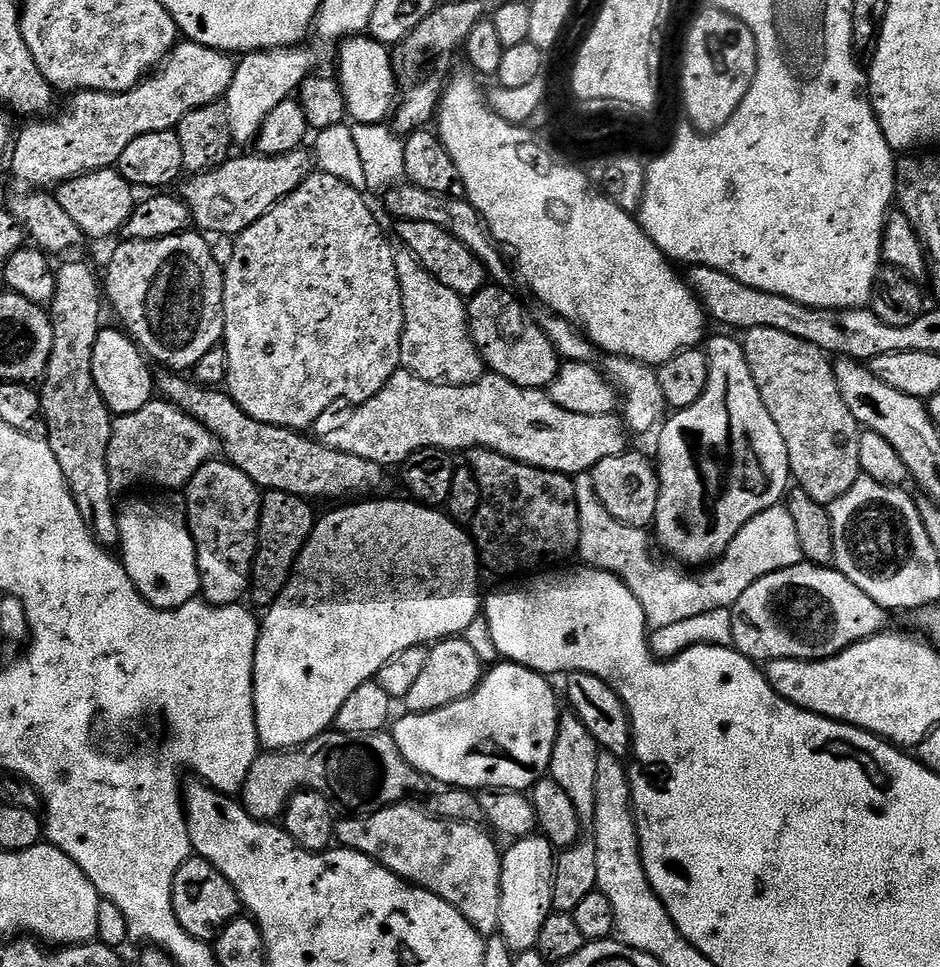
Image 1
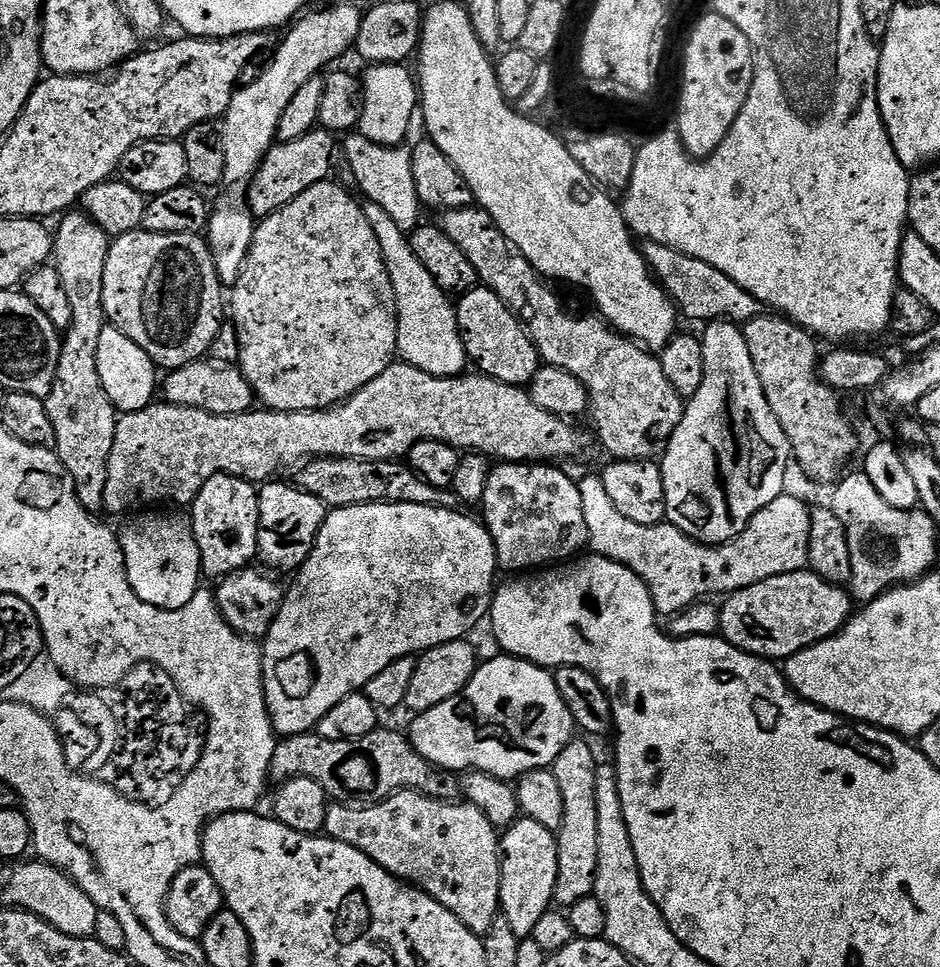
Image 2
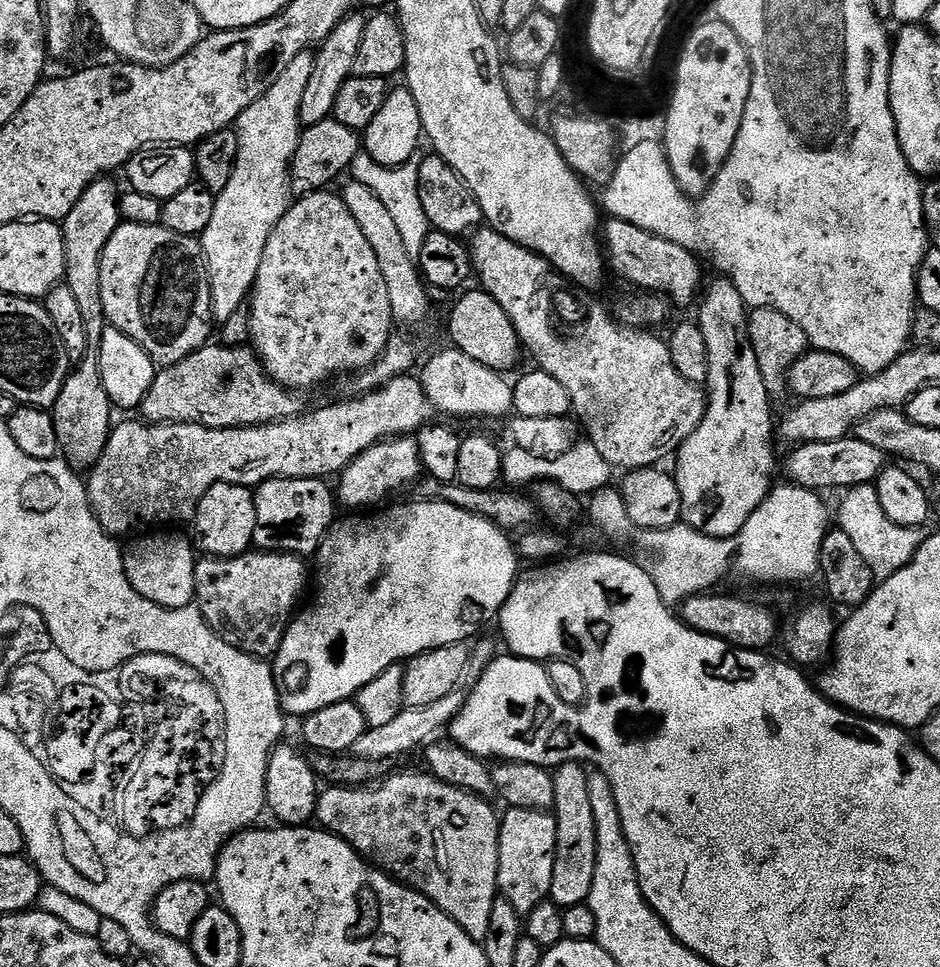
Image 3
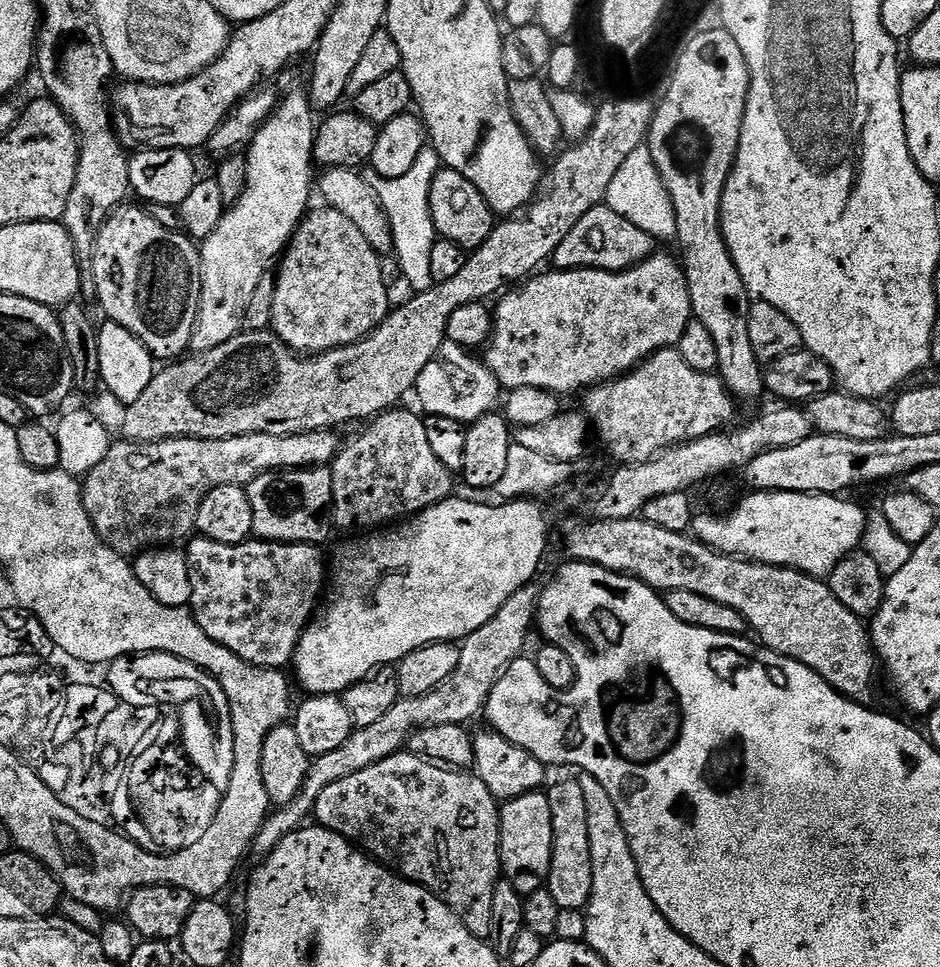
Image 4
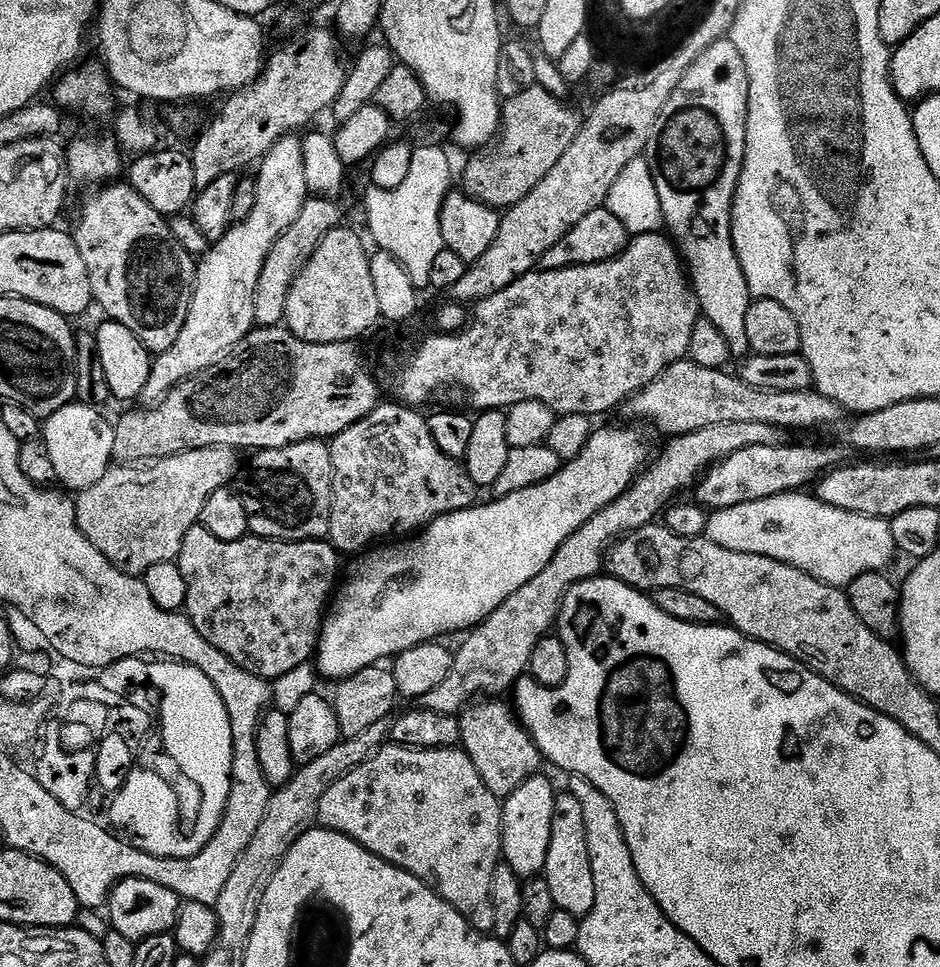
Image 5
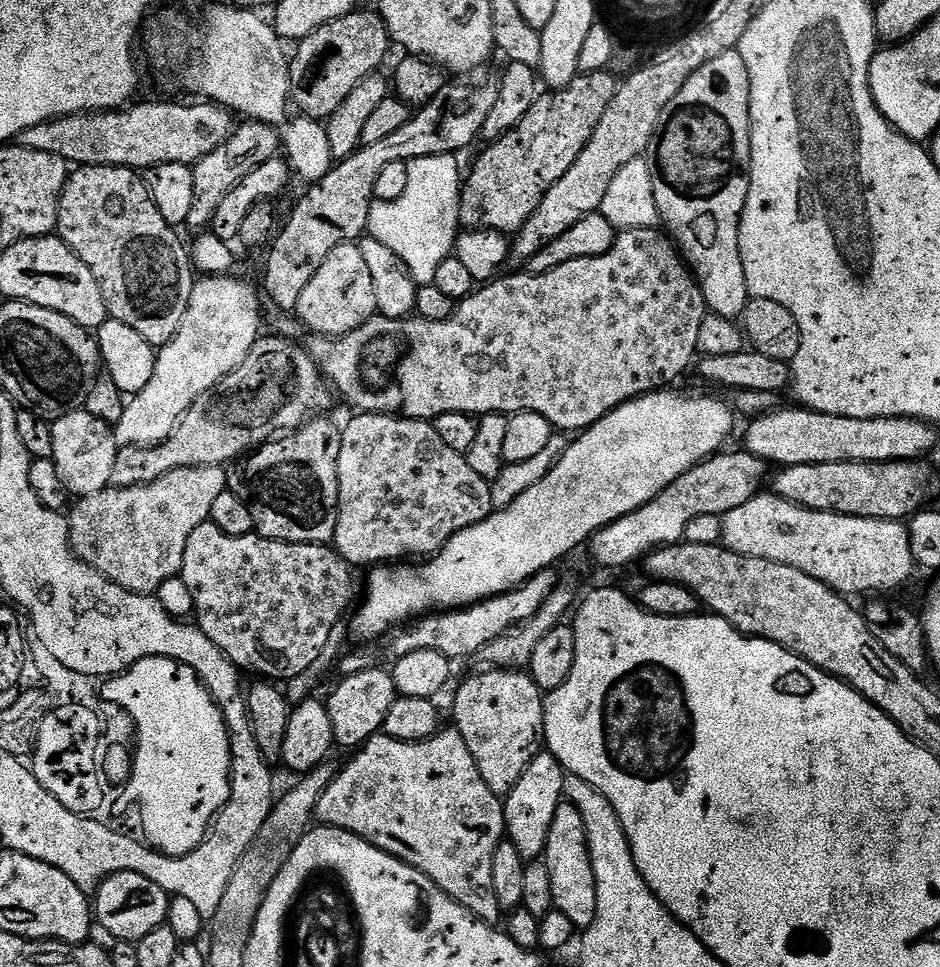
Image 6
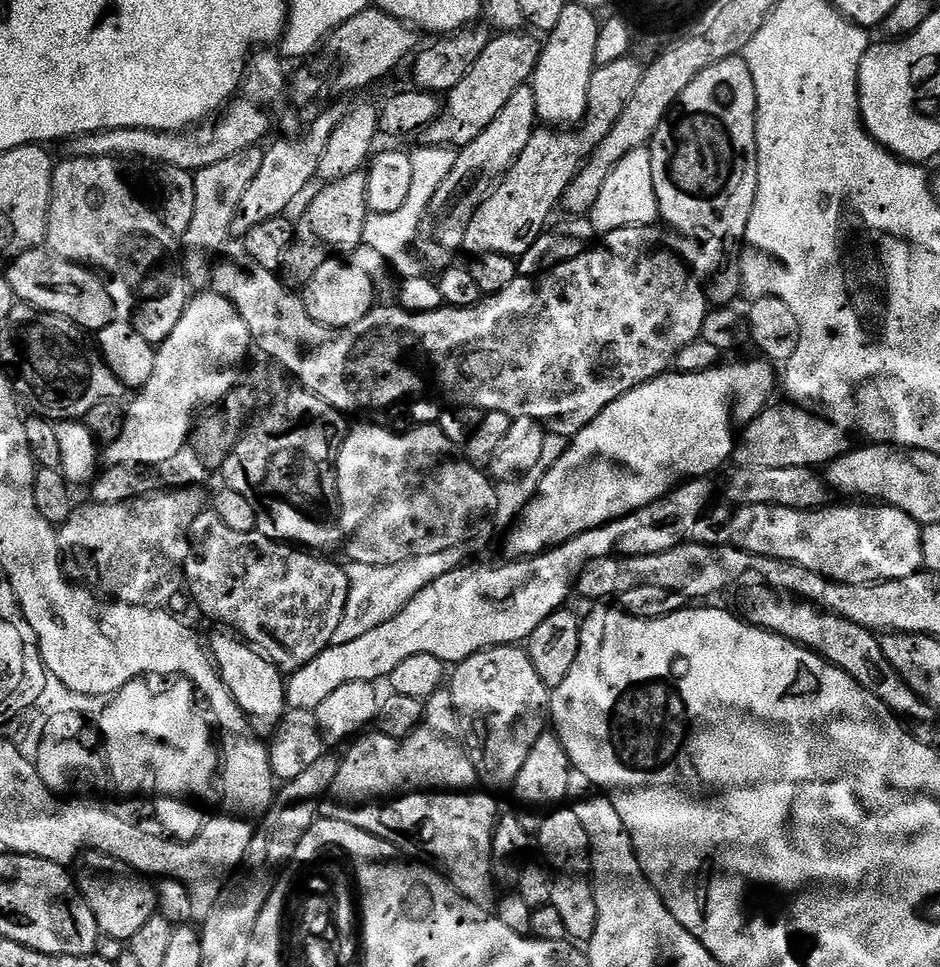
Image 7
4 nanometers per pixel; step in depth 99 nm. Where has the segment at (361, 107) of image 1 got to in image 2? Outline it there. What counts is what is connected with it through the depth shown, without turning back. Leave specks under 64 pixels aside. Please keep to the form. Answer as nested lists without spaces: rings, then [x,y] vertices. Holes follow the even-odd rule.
[[[374,64],[371,65],[367,70],[368,73],[363,73],[362,83],[364,85],[364,105],[362,106],[362,118],[360,119],[358,130],[361,134],[363,134],[366,138],[370,138],[370,142],[374,142],[375,144],[381,144],[382,146],[386,146],[387,148],[395,148],[397,146],[403,145],[405,143],[404,139],[408,136],[408,131],[412,128],[412,119],[417,119],[418,116],[418,84],[414,79],[413,73],[412,76],[407,72],[407,67],[404,64]]]

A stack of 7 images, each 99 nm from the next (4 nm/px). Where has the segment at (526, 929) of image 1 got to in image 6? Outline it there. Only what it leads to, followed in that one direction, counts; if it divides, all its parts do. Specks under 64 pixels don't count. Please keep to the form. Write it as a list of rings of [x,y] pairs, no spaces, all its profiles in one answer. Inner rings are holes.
[[[542,750],[532,759],[530,766],[526,766],[526,774],[518,778],[518,786],[514,786],[514,790],[510,790],[510,794],[503,801],[507,839],[514,846],[518,846],[518,854],[522,854],[525,862],[543,857],[546,838],[550,838],[550,822],[554,822],[554,810],[558,810],[558,806],[565,799],[565,775],[558,758],[554,758],[551,752]]]

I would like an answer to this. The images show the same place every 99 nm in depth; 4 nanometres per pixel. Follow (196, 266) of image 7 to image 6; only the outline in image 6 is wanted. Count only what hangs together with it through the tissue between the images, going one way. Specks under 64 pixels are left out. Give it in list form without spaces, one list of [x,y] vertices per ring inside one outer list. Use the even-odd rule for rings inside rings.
[[[248,120],[244,125],[233,127],[231,134],[210,154],[206,154],[197,164],[191,165],[194,174],[194,202],[190,205],[189,229],[204,230],[211,225],[214,210],[218,210],[218,202],[238,184],[250,170],[262,166],[262,162],[277,159],[282,148],[282,136],[271,124],[263,124],[258,120]]]

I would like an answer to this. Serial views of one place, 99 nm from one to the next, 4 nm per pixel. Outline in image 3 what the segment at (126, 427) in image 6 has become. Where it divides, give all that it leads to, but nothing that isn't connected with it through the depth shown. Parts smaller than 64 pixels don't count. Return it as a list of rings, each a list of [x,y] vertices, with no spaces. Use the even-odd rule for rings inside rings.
[[[311,51],[298,54],[286,70],[276,77],[276,81],[238,117],[234,131],[238,138],[238,158],[236,169],[226,186],[216,196],[214,214],[210,217],[210,226],[206,226],[203,236],[199,237],[204,248],[204,261],[208,263],[208,277],[210,278],[210,298],[212,299],[213,321],[223,322],[232,317],[234,310],[245,307],[246,301],[252,295],[252,288],[258,278],[258,266],[262,266],[262,250],[266,250],[266,242],[278,226],[278,222],[288,213],[294,200],[294,193],[290,183],[290,169],[292,160],[298,150],[302,125],[300,123],[300,107],[302,94],[306,94],[306,82],[310,82],[310,74],[314,74],[315,55]]]

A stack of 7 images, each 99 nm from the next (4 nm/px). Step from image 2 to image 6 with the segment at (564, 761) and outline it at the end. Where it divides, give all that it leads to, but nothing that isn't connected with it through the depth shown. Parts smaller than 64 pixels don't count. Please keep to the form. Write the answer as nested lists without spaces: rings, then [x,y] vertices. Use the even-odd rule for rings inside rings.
[[[562,802],[558,810],[554,810],[554,822],[550,822],[550,838],[546,838],[542,859],[550,870],[550,886],[554,889],[553,909],[566,914],[577,930],[589,928],[598,914],[598,890],[586,842],[586,826],[582,822],[582,814],[578,814],[578,806]]]

